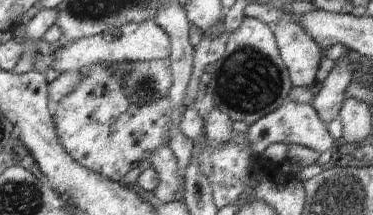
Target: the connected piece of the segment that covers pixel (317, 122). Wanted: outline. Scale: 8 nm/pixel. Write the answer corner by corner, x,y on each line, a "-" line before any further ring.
286,100
279,109
252,123
245,137
247,137
247,143
256,156
261,156
271,144
276,143
299,144
320,154
329,149
335,150
338,144
331,137
327,131
327,125
323,123
311,104
295,103
289,100

